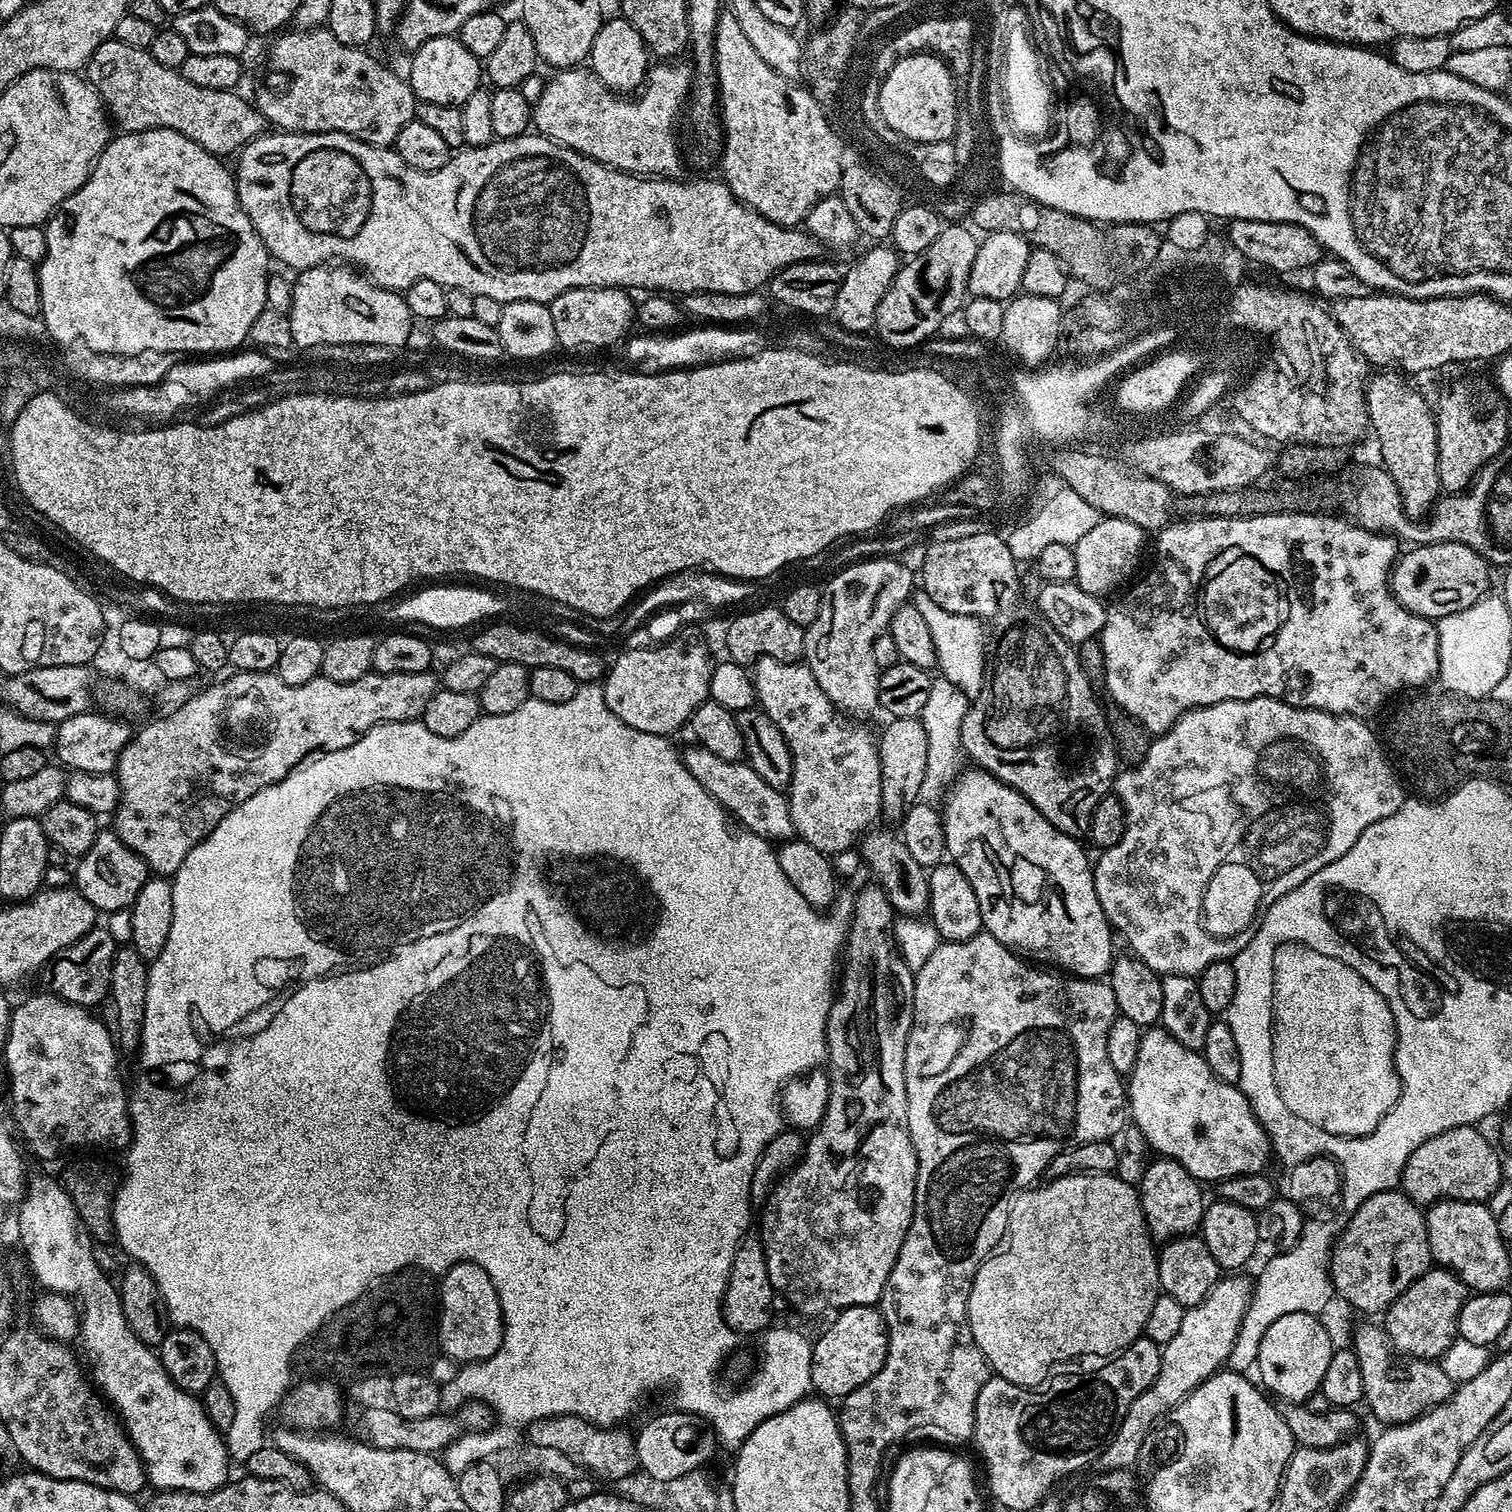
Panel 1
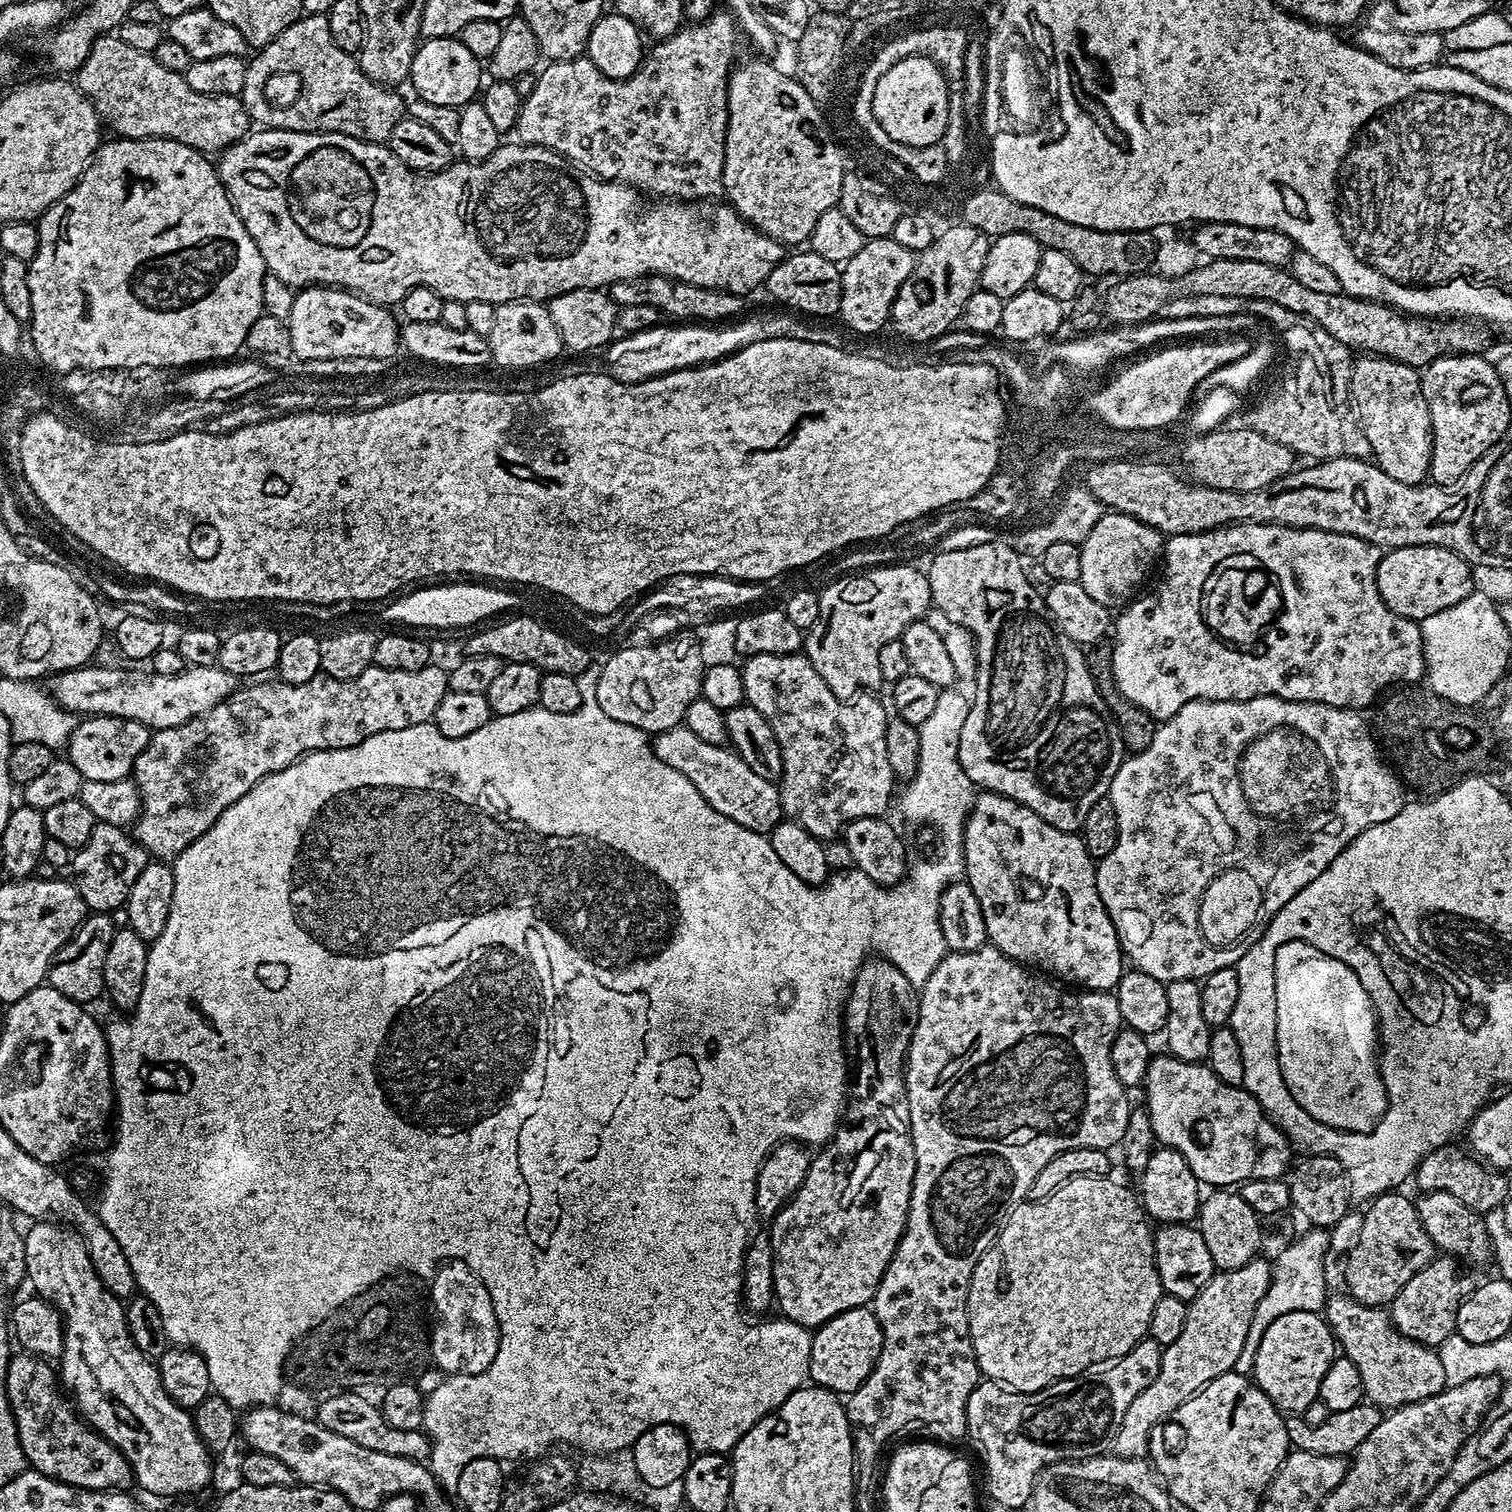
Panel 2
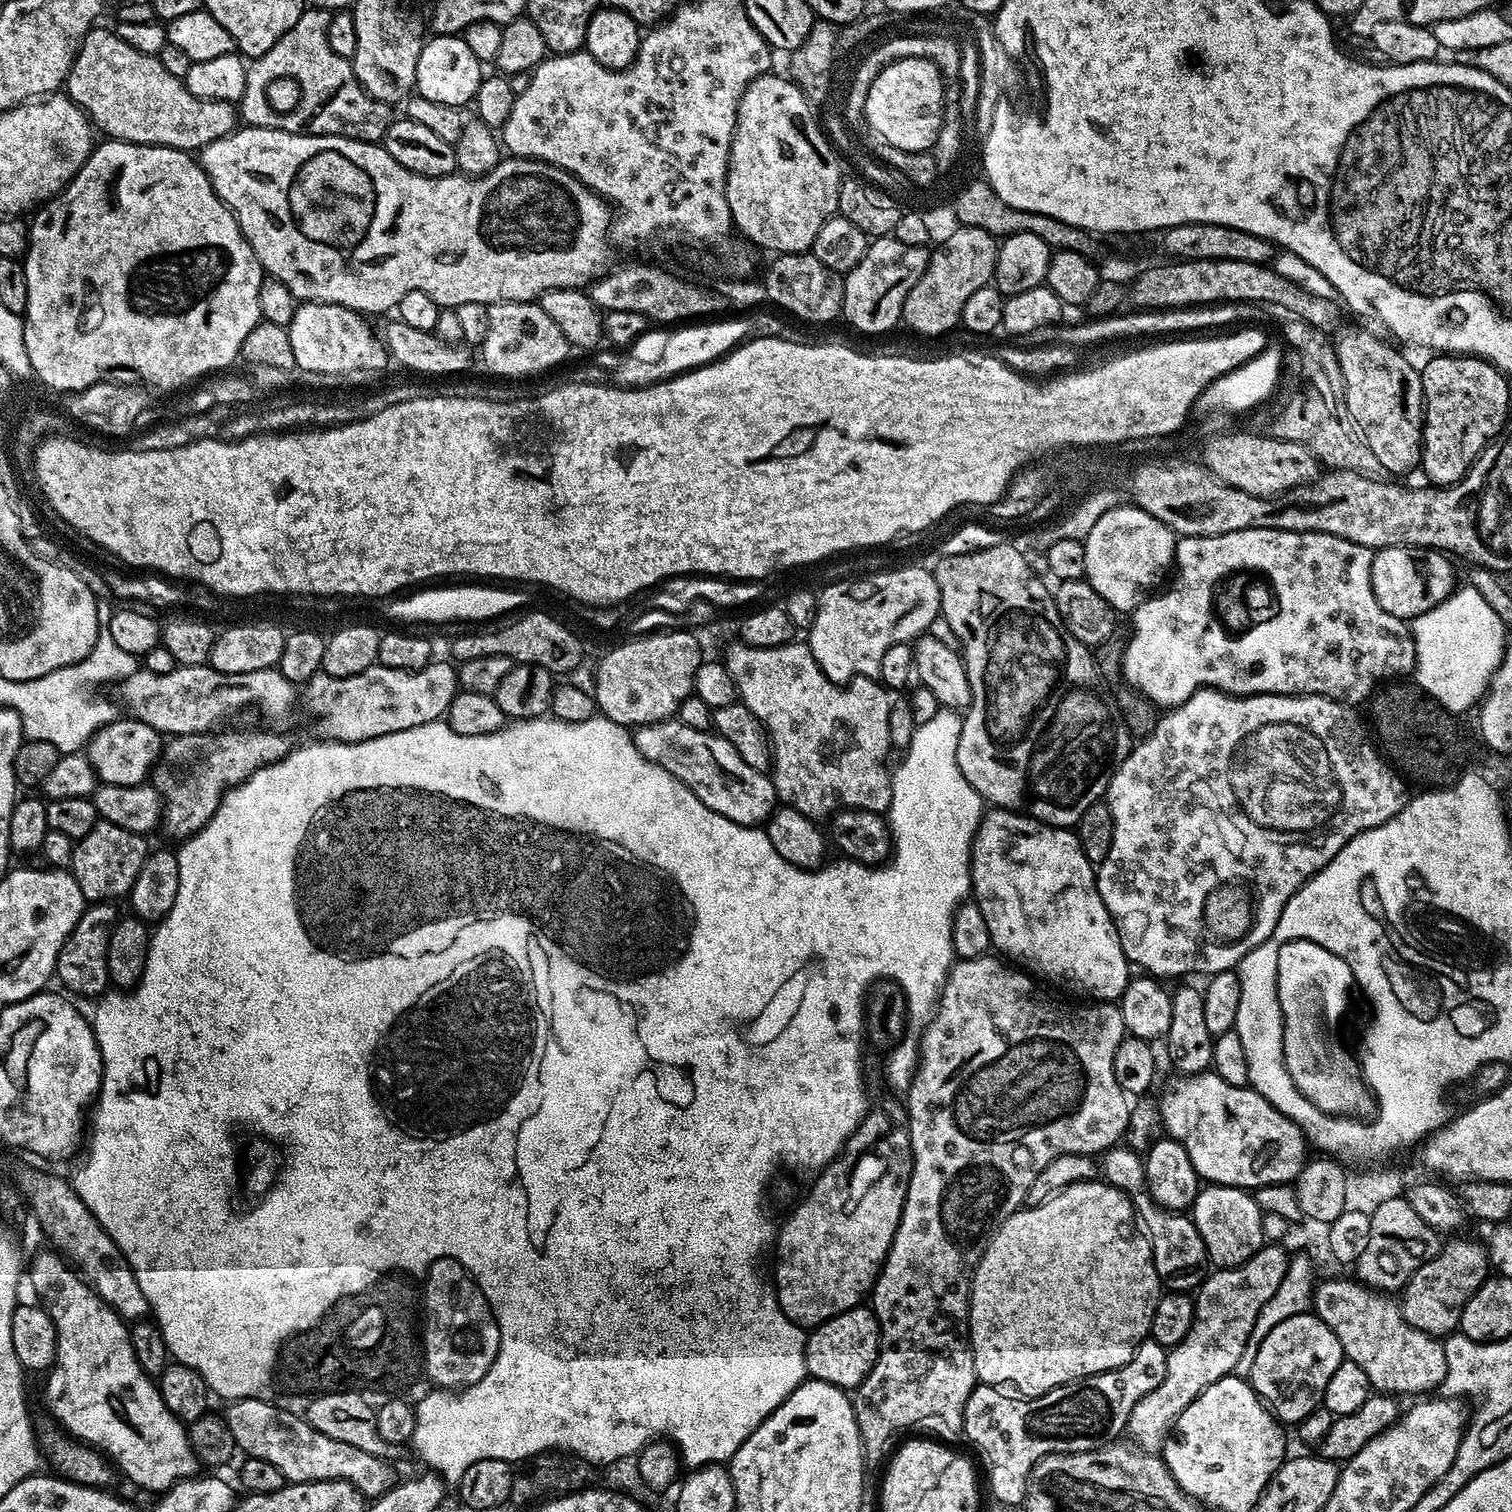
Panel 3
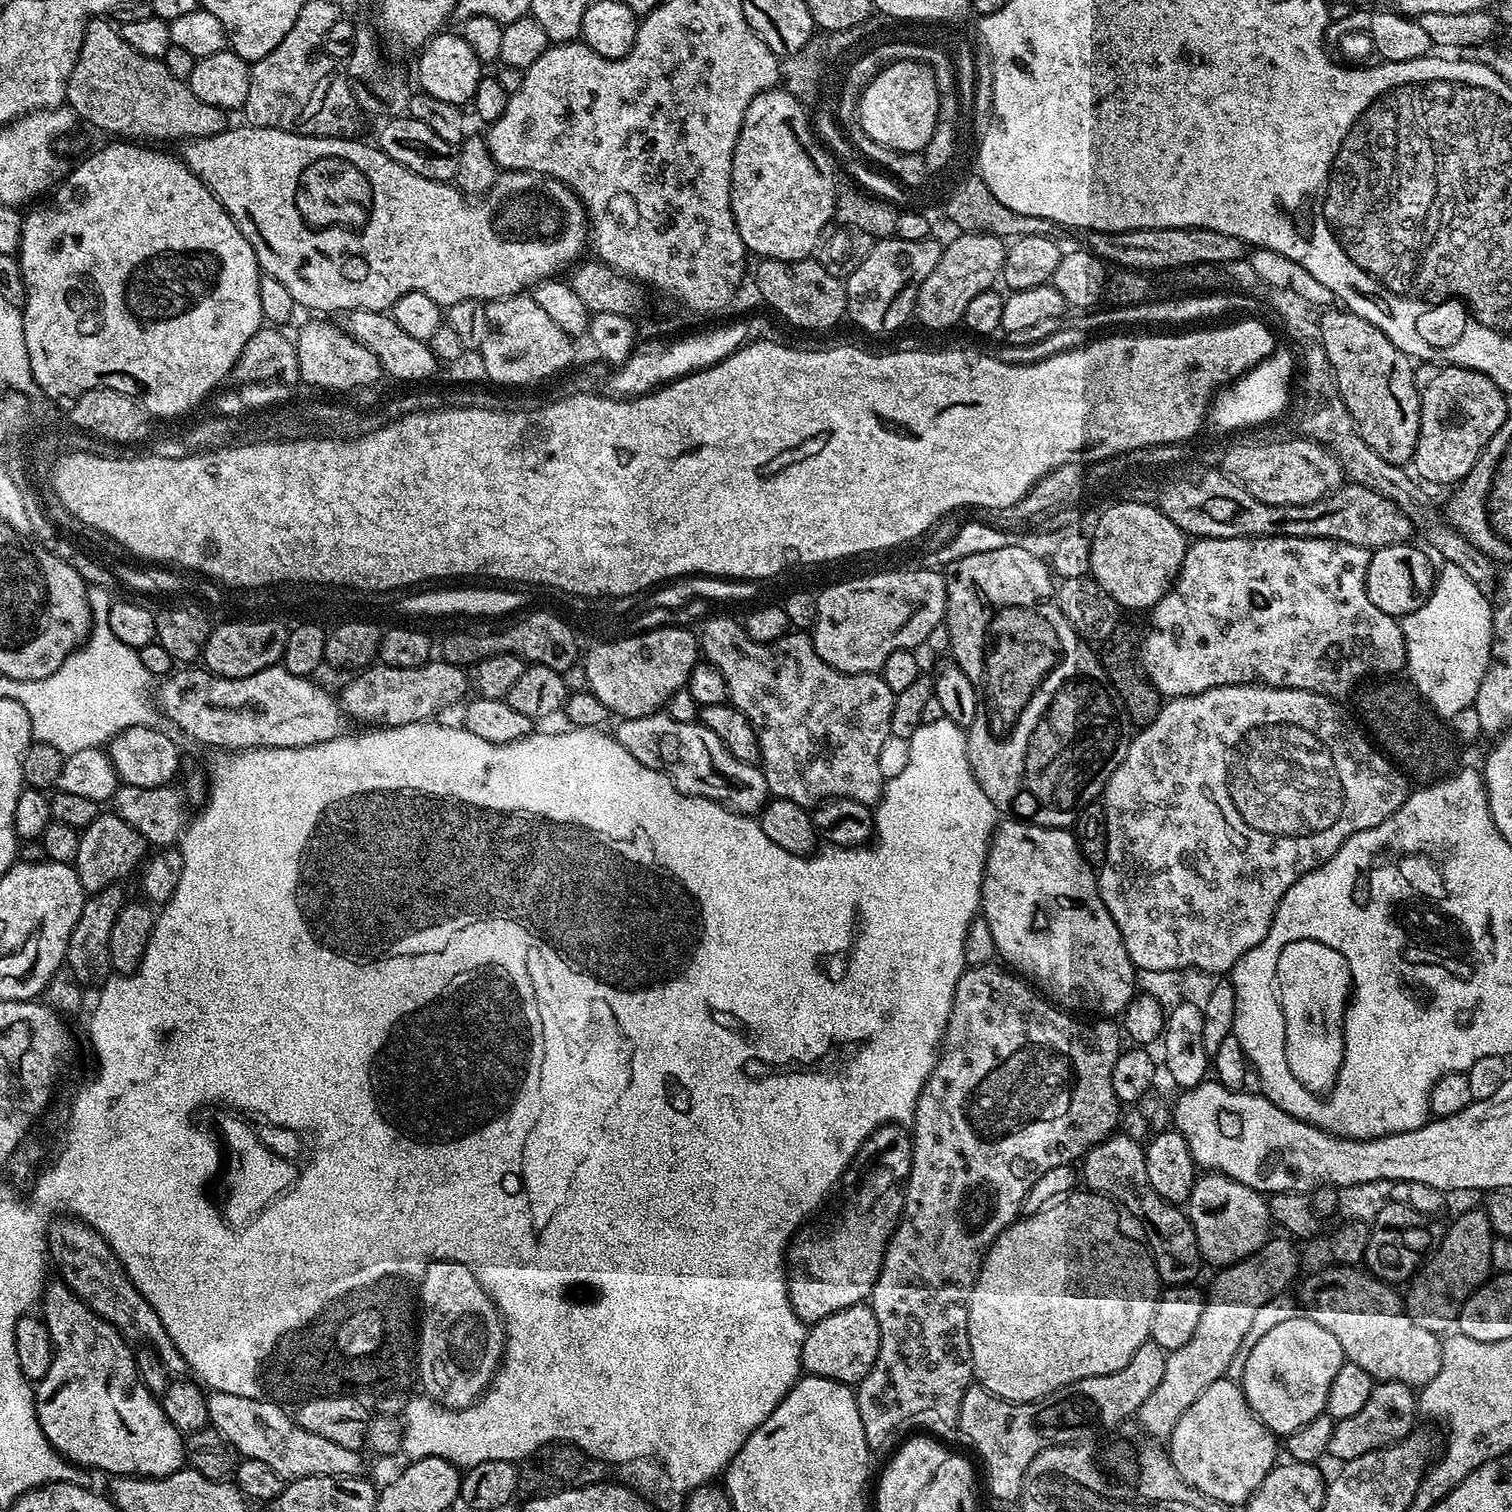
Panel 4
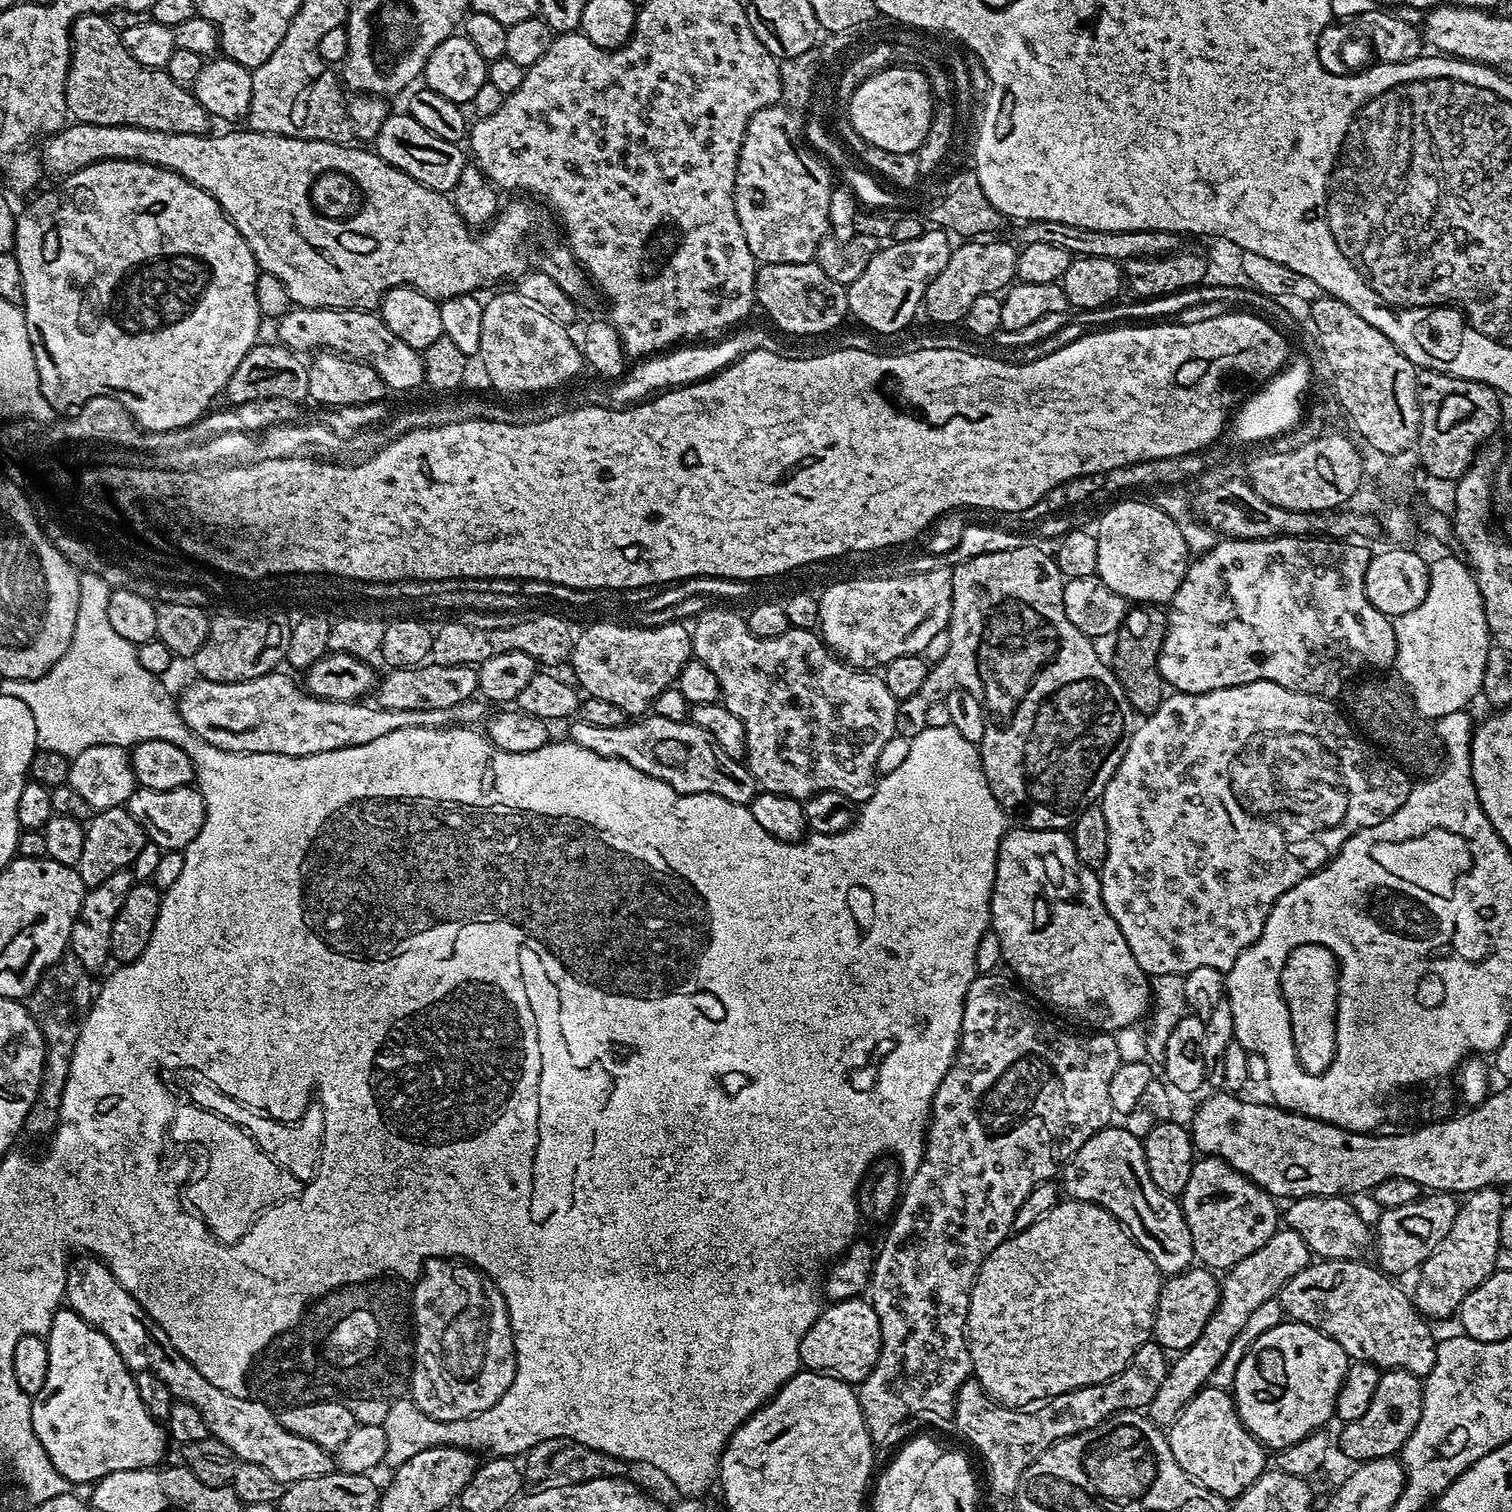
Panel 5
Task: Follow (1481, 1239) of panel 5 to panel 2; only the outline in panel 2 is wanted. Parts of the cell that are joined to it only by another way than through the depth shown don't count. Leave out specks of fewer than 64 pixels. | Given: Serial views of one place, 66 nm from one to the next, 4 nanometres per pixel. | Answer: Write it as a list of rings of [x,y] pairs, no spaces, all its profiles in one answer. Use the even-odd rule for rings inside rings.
[[[1437,1255],[1398,1294],[1390,1305],[1390,1315],[1394,1326],[1406,1338],[1410,1338],[1419,1344],[1438,1346],[1446,1342],[1446,1338],[1454,1335],[1456,1319],[1458,1318],[1458,1306],[1471,1294],[1474,1280],[1464,1273],[1465,1265],[1453,1255]]]

